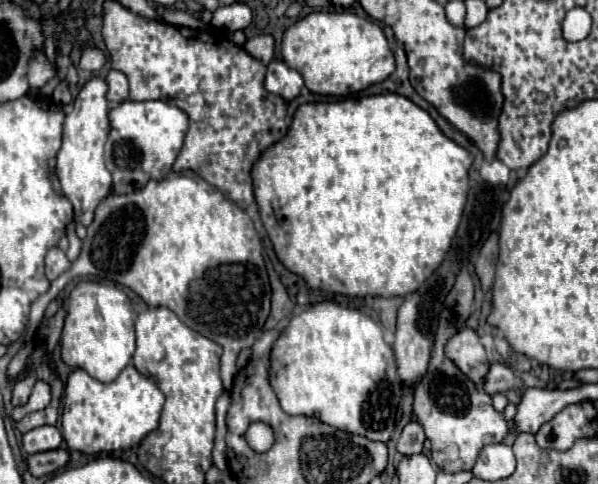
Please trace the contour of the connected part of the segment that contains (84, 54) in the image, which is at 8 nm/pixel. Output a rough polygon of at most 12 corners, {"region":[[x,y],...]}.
{"region":[[99,48],[81,50],[81,70],[97,72],[105,66],[107,56]]}

